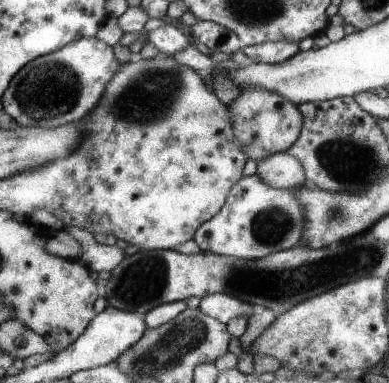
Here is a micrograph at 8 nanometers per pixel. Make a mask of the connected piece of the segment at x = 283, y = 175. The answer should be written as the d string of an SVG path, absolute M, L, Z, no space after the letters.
M287 152L258 159L254 174L272 188L297 188L305 182L303 166Z

